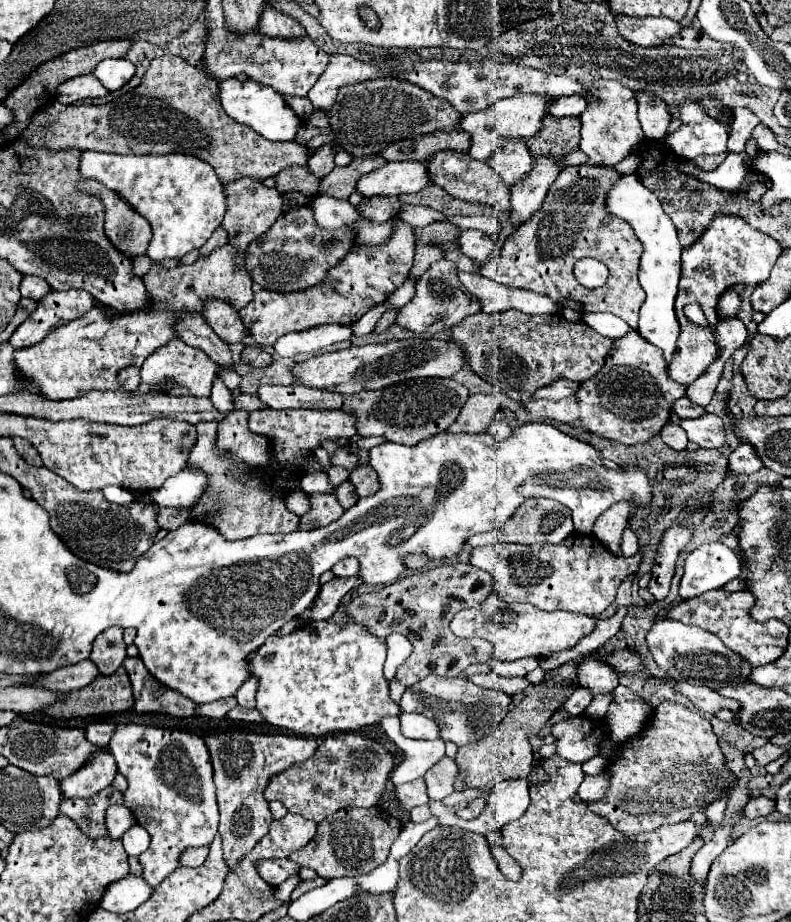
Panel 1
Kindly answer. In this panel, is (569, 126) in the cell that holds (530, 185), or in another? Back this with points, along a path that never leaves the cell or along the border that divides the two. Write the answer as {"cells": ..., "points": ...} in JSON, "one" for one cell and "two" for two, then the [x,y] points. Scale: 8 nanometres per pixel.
{"cells":"two","points":[[533,157],[549,154],[552,154],[554,157],[561,157],[565,154],[568,154],[569,152],[572,152],[573,150],[579,149]]}

